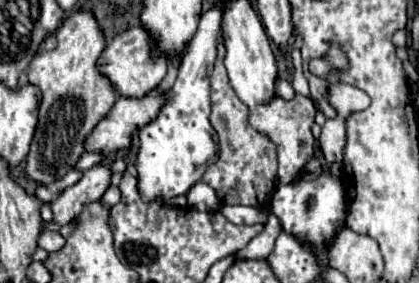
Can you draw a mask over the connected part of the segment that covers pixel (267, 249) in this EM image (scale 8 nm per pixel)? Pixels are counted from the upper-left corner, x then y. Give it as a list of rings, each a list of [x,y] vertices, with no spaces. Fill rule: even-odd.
[[[269,213],[267,221],[265,221],[265,229],[257,237],[253,237],[241,251],[237,251],[235,259],[237,261],[243,261],[243,259],[267,259],[269,253],[273,251],[275,239],[279,237],[281,231],[283,229],[281,229],[279,219],[273,213]]]

